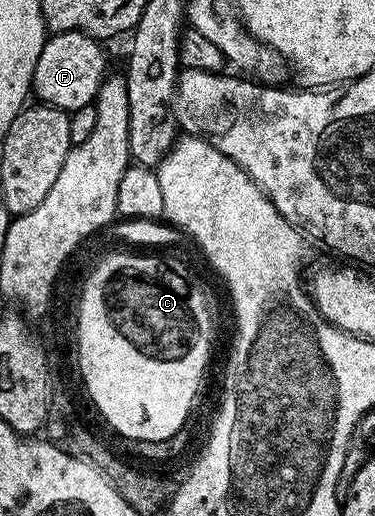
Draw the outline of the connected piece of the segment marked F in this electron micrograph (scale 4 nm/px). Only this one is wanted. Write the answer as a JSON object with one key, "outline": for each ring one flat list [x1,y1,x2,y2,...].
{"outline":[[78,29,68,33,51,33,41,47,31,80,31,93,39,96,36,98,42,104,61,109,68,115,92,104,103,86,103,78,109,73,107,57,99,45,102,44,96,38,80,33]]}

